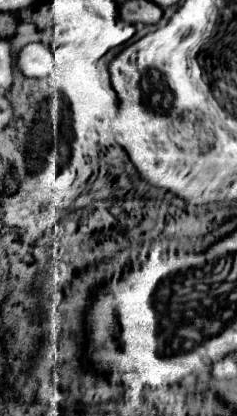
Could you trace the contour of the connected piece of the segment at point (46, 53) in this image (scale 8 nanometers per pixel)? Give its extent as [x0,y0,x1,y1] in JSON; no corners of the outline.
[17,42,55,78]

